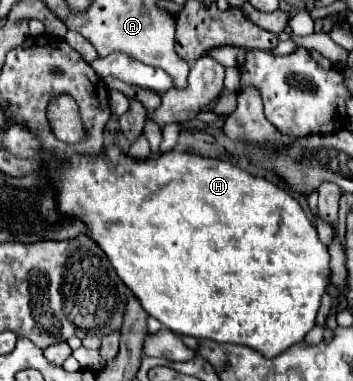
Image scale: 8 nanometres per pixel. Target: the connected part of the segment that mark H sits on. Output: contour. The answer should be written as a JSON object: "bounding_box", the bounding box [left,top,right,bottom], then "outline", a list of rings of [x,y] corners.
{"bounding_box":[44,147,330,357],"outline":[[[110,147],[100,157],[72,157],[72,161],[64,165],[58,159],[50,159],[48,165],[44,165],[44,169],[50,175],[52,185],[58,189],[56,201],[58,201],[60,213],[76,215],[80,221],[88,225],[88,235],[108,255],[118,277],[140,299],[144,311],[150,317],[156,317],[166,329],[174,331],[176,335],[190,335],[198,339],[212,339],[218,343],[246,345],[262,353],[264,357],[276,357],[288,347],[300,343],[304,335],[314,327],[320,299],[328,291],[328,283],[330,283],[330,253],[328,253],[328,247],[318,239],[316,227],[306,217],[300,203],[292,195],[288,195],[284,189],[280,189],[278,185],[262,177],[254,177],[226,161],[214,161],[214,159],[188,155],[180,151],[170,151],[166,155],[160,155],[158,159],[136,161],[124,155],[118,147]]]}

